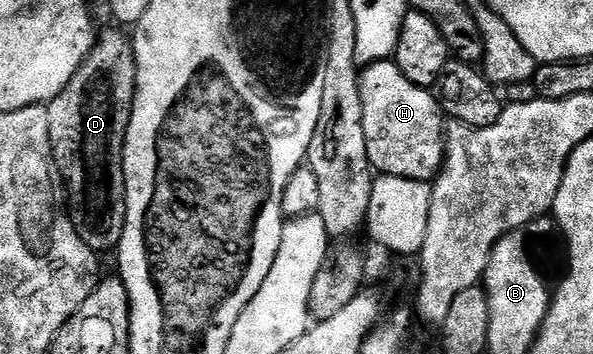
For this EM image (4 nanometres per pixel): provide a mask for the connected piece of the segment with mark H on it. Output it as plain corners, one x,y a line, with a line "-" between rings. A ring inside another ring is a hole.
395,59
379,60
367,65
360,73
360,89
364,103
364,133
366,134
366,154
377,173
411,180
435,181
444,165
444,138
446,117
440,103
429,89
414,86
402,70
398,70

